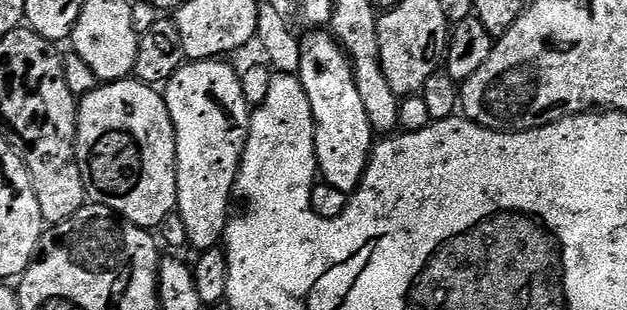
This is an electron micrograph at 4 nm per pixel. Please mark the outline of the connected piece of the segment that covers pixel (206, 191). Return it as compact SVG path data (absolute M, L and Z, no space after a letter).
M220 58L186 62L162 88L176 135L176 212L185 223L188 244L196 247L196 250L215 248L223 241L230 219L228 207L232 204L232 196L234 200L236 179L248 137L250 106L246 102L246 94L242 94L237 69L224 62Z

